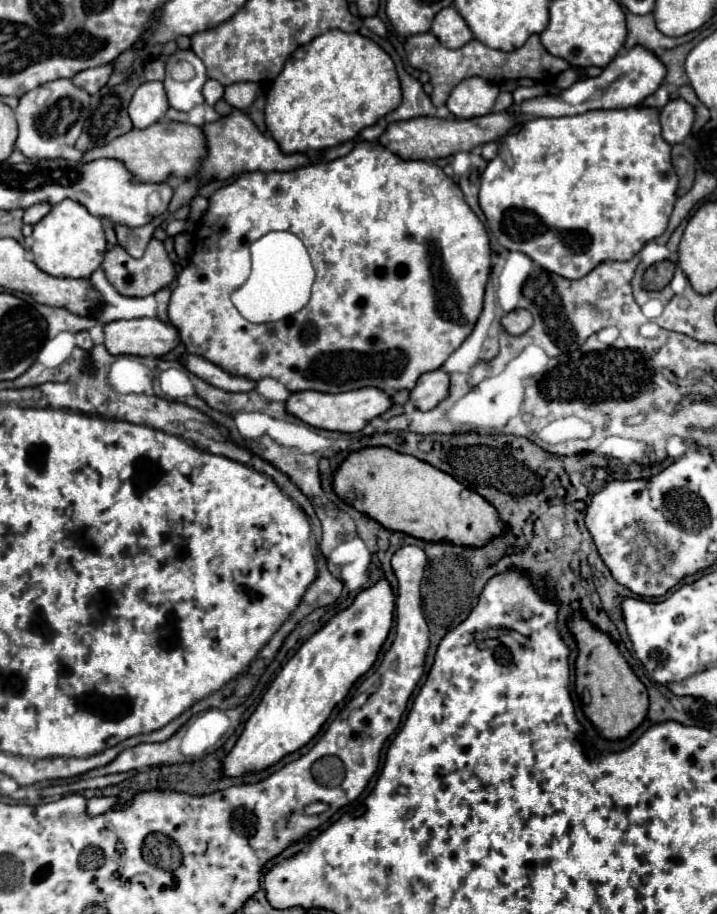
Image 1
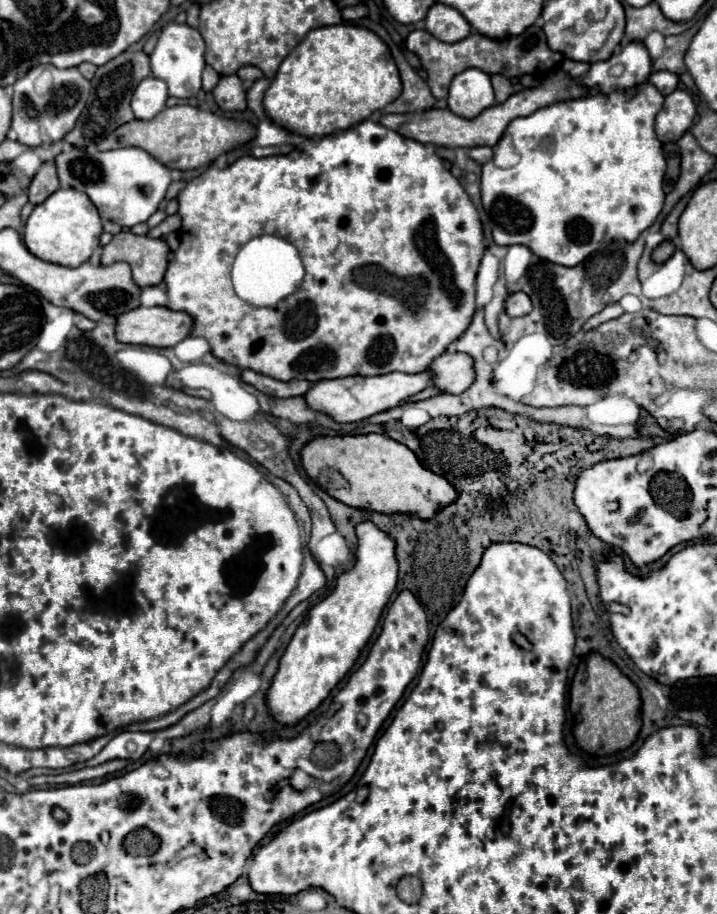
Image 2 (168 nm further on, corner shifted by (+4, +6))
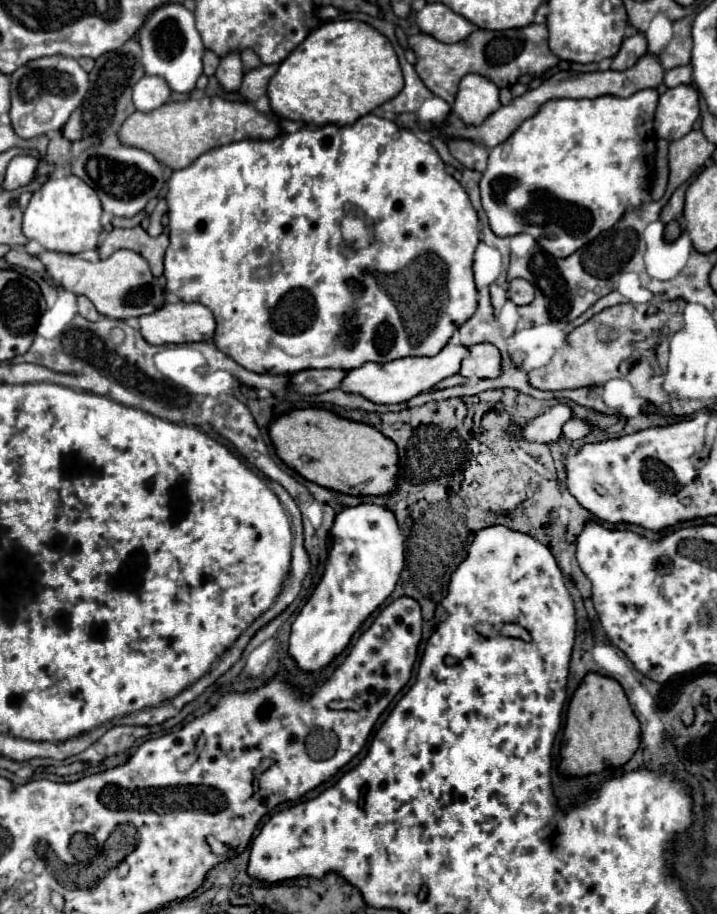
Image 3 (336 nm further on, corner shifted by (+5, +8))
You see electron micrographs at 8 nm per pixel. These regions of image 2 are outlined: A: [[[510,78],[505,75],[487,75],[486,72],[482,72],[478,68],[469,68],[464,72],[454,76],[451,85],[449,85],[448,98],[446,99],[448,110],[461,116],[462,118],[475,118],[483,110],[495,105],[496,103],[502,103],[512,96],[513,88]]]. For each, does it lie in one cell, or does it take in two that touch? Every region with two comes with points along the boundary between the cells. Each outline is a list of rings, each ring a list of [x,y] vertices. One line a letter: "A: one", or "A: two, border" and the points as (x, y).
A: two, border (490, 75), (489, 79), (496, 102)

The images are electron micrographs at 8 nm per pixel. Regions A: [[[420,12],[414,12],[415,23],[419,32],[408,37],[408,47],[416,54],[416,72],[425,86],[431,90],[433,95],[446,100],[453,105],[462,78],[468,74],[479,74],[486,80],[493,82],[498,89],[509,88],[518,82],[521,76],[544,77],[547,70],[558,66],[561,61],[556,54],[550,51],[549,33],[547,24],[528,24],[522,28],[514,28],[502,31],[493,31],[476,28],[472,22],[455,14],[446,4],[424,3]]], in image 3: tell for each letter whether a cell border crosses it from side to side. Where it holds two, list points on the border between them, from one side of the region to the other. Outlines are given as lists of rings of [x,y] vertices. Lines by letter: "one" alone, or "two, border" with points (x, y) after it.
A: two, border (476, 28), (464, 38), (455, 42), (440, 41), (428, 33), (419, 31)

